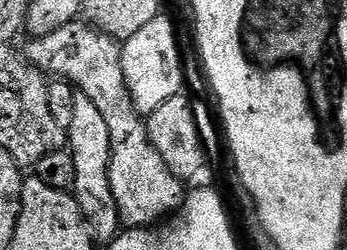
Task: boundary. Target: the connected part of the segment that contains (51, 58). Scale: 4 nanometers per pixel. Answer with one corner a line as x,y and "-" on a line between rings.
81,20
70,21
64,27
56,27
52,35
27,42
24,57
29,64
51,78
69,81
75,90
88,95
104,115
111,135
111,159
107,173
121,224
126,227
155,226
174,213
184,198
183,182
168,171
156,149
150,145
145,120
134,108
126,90
119,42

